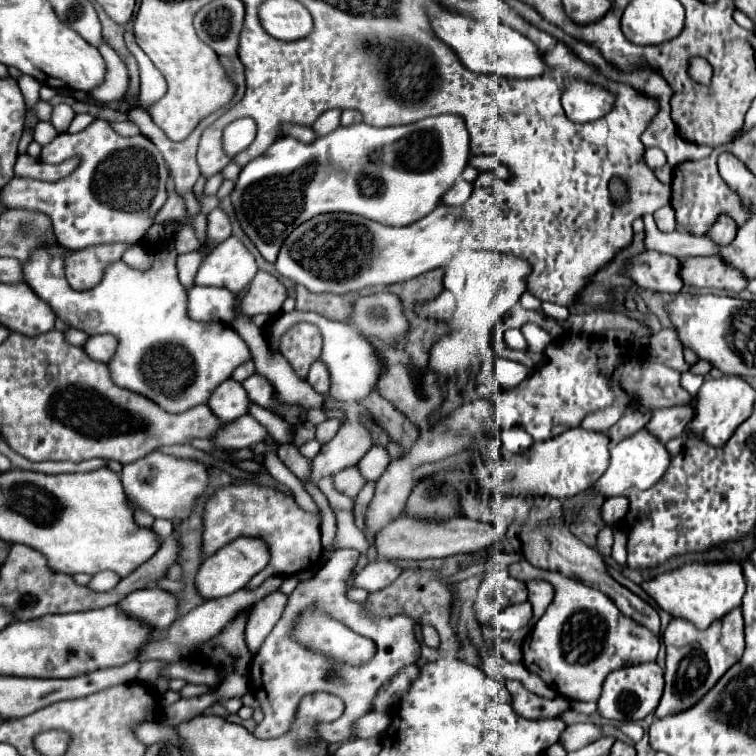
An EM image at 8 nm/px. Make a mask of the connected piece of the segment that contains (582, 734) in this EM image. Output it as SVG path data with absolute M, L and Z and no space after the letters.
M581 722L581 724L567 726L565 732L561 734L561 742L563 742L565 750L571 752L571 750L579 750L579 748L583 748L583 746L599 740L599 736L603 736L599 724Z

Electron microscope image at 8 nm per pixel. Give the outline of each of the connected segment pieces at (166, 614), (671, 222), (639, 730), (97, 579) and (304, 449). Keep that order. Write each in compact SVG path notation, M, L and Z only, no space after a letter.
M145 588L145 590L137 590L131 592L125 600L119 602L119 608L129 614L135 616L137 620L145 620L151 628L155 630L167 630L175 620L177 620L177 596L171 592L165 592L161 588Z
M663 206L655 212L655 224L661 232L673 232L677 228L677 222L675 222L675 214L673 214L673 208L671 206Z
M625 722L619 728L634 743L643 738L644 730L637 722Z
M101 572L101 574L95 574L87 586L97 592L106 592L115 588L115 584L119 584L119 580L121 578L115 572Z
M315 438L299 446L299 452L301 452L305 458L309 458L309 460L311 460L311 458L315 458L315 456L319 454L319 450L321 450L321 442L319 442L319 440L315 440Z

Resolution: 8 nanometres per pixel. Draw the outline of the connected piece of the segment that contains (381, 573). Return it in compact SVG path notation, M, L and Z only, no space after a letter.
M375 560L375 562L369 562L353 580L353 584L357 588L365 588L369 592L375 592L375 590L381 590L385 586L389 586L403 570L393 564L391 560Z

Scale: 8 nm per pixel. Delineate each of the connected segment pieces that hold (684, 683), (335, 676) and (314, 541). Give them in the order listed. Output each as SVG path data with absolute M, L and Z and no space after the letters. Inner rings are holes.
M731 610L729 616L723 616L707 630L697 630L691 622L683 618L673 618L663 634L663 642L667 646L665 690L655 710L655 718L671 716L671 712L685 712L687 708L691 708L691 704L697 704L717 684L717 680L743 656L745 634L741 610Z
M337 550L333 558L327 564L323 564L311 580L299 582L287 600L287 608L283 610L283 616L279 618L271 634L265 638L261 650L255 654L251 662L249 690L257 696L265 712L265 718L253 730L257 738L273 738L275 732L283 734L289 731L293 722L293 710L296 714L299 702L305 694L329 692L333 696L339 696L345 702L345 712L335 722L319 726L319 734L329 744L349 740L355 720L371 712L373 700L379 688L383 688L383 684L387 684L387 680L391 680L401 668L415 664L419 660L419 642L415 640L415 634L413 634L415 622L409 616L373 618L367 612L365 604L351 602L347 598L347 580L353 574L357 558L359 558L357 550ZM309 608L319 608L329 618L345 624L359 636L371 638L377 644L375 656L367 664L351 666L295 642L291 636L293 626L299 620L299 616Z
M241 482L219 490L205 506L205 534L203 548L205 556L215 554L221 546L229 544L239 536L263 538L269 546L271 560L247 588L259 586L269 576L297 574L301 570L315 568L321 558L321 522L319 516L299 508L293 496L287 496L275 488L257 486L253 482Z

